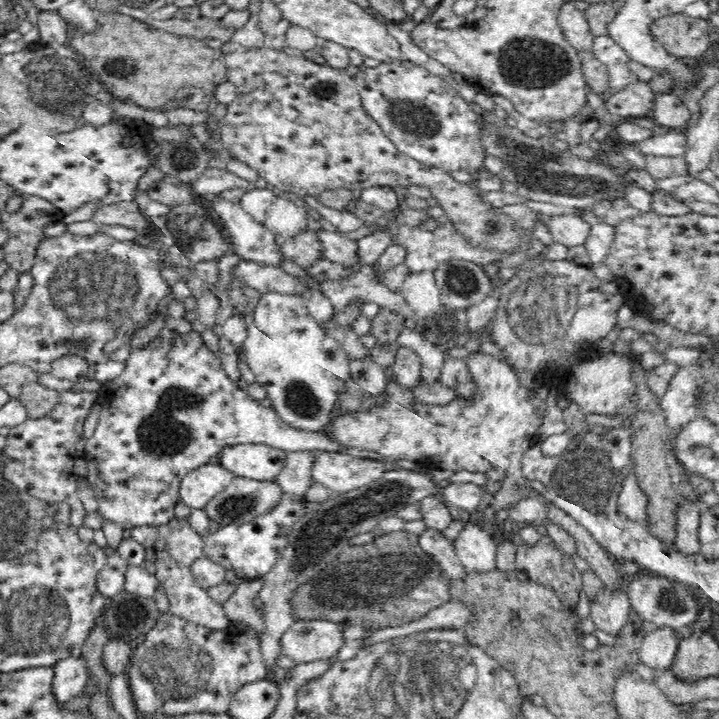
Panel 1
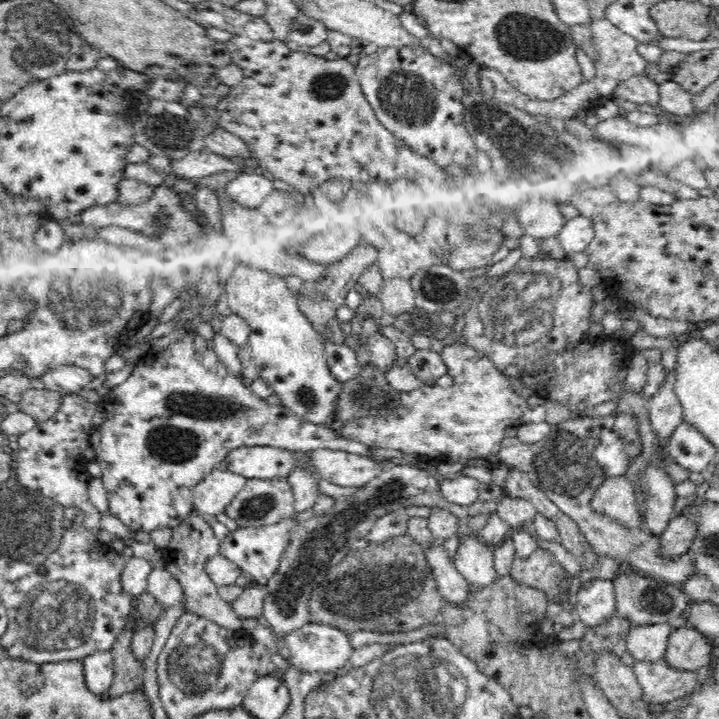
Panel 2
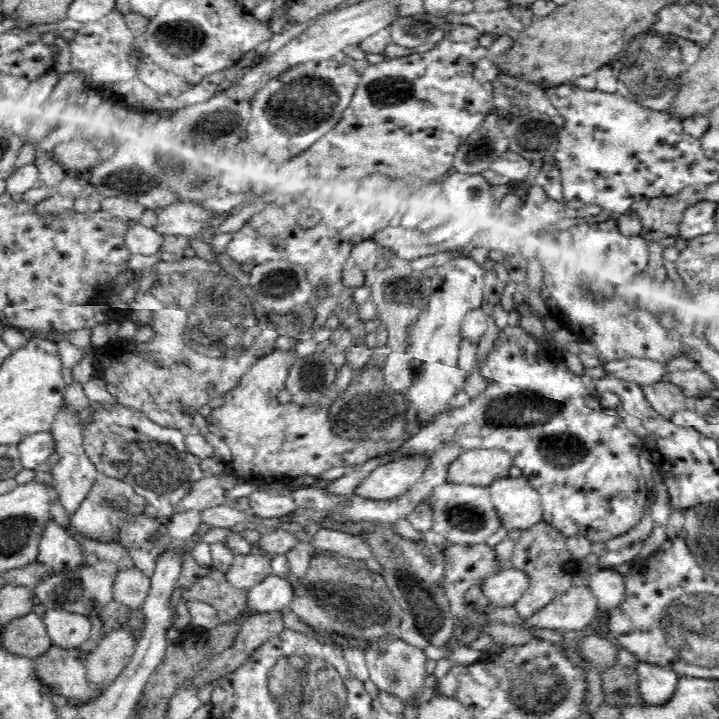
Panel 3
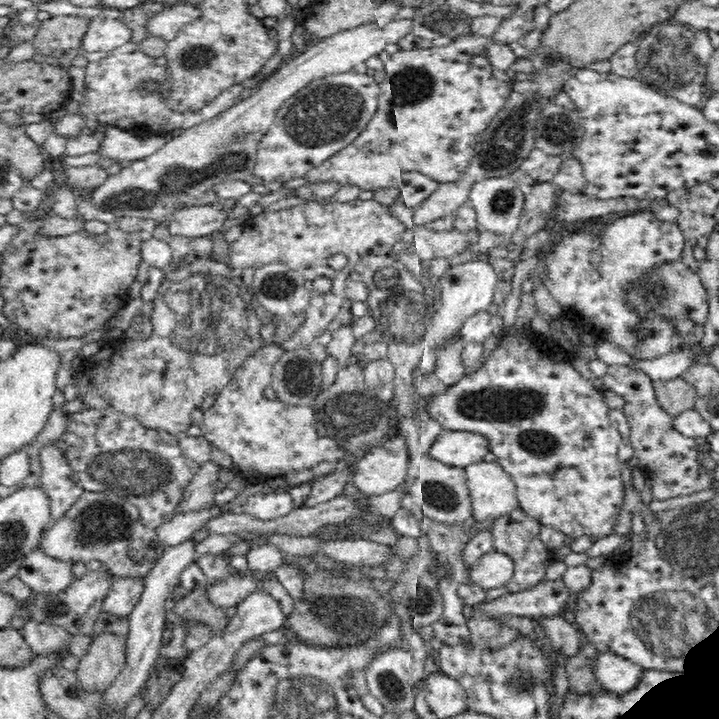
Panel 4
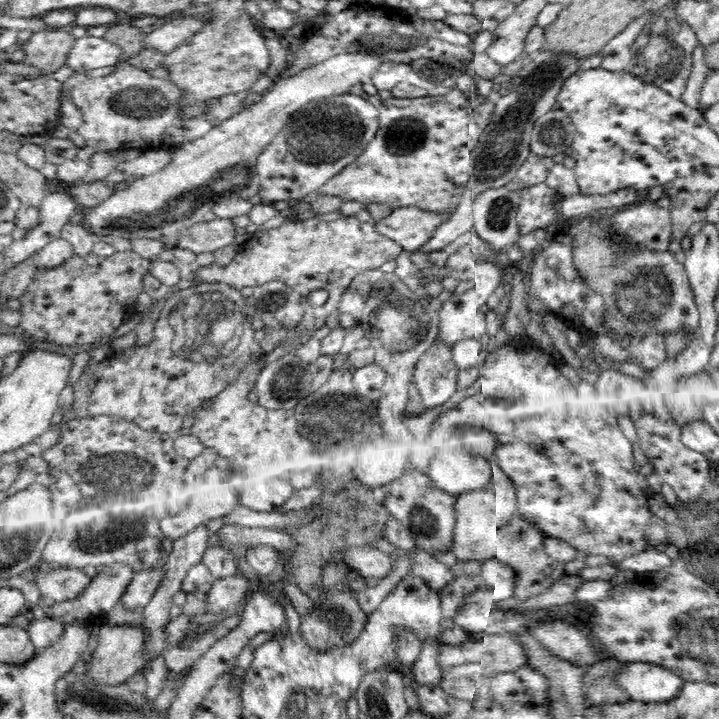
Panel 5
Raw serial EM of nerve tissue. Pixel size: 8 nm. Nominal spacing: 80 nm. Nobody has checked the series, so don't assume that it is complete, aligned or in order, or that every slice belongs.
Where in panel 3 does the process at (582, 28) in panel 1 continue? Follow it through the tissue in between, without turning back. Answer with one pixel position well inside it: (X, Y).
(146, 0)

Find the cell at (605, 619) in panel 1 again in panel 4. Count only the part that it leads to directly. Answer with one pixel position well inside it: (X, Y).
(124, 595)

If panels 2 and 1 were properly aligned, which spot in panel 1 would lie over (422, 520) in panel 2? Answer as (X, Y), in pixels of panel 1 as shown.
(420, 521)

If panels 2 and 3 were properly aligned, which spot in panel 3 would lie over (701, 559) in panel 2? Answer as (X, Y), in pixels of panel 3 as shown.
(19, 549)

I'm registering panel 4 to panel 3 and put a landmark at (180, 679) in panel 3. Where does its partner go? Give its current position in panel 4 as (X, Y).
(165, 700)

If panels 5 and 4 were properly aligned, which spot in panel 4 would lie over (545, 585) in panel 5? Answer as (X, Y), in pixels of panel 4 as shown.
(539, 572)

